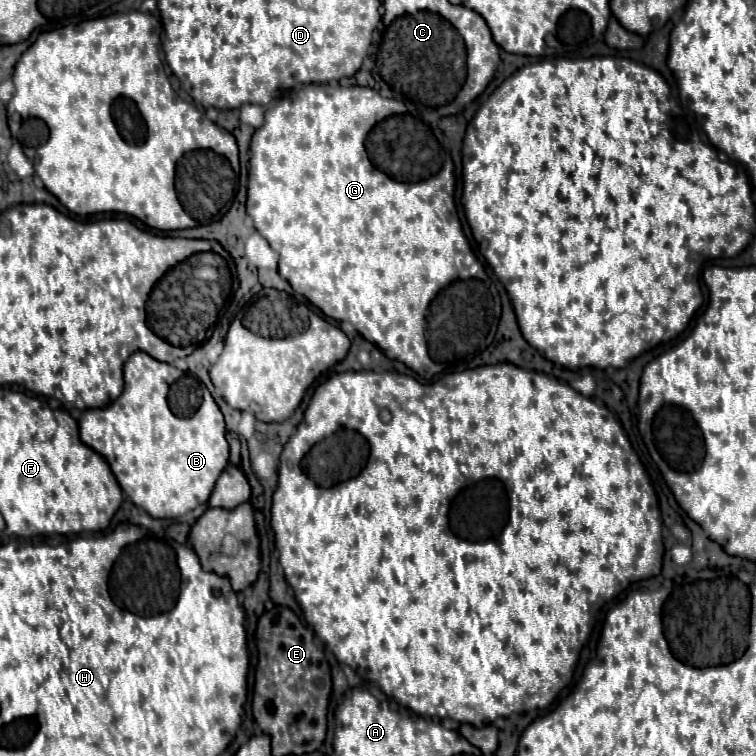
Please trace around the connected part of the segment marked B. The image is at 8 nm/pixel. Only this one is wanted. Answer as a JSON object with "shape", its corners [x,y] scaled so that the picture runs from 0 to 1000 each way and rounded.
{"shape":[[[177,466],[164,481],[164,519],[143,540],[111,542],[106,553],[108,585],[143,608],[159,646],[183,672],[190,672],[201,685],[235,685],[272,664],[278,659],[280,643],[286,640],[286,632],[302,614],[299,563],[288,534],[283,532],[275,513],[251,495],[249,508],[243,505],[243,511],[230,519],[228,513],[238,508],[238,497],[243,500],[246,495],[220,479],[204,476],[193,466]]]}

